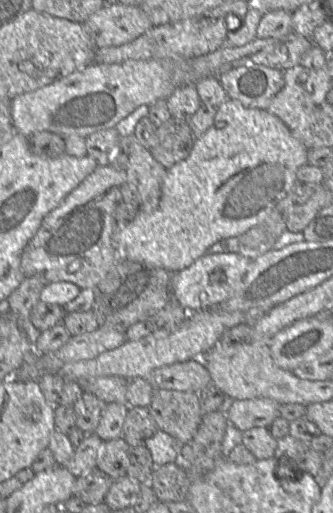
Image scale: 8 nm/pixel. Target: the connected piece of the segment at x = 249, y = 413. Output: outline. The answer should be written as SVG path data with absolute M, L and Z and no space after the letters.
M269 398L236 399L227 412L228 421L239 430L266 427L279 417L279 406Z

